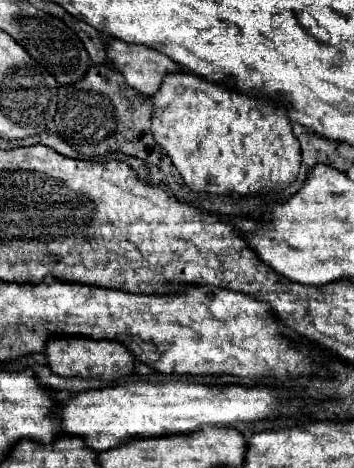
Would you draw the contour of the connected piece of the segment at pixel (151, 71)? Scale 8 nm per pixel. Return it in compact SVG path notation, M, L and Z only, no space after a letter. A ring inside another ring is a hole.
M108 38L104 50L108 62L122 72L126 84L146 96L158 90L166 72L182 70L162 52L140 44L128 44L118 38Z

